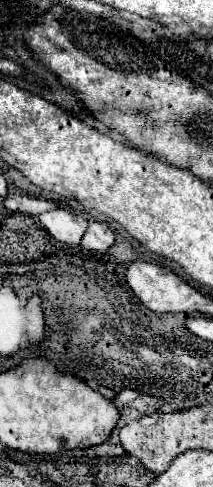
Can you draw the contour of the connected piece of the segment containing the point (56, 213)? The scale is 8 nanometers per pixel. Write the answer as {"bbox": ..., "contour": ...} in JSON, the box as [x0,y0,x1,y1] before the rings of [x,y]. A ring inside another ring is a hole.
{"bbox":[38,209,88,245],"contour":[[[52,209],[52,211],[40,213],[38,219],[56,241],[66,245],[78,245],[88,227],[86,217],[66,209]]]}

